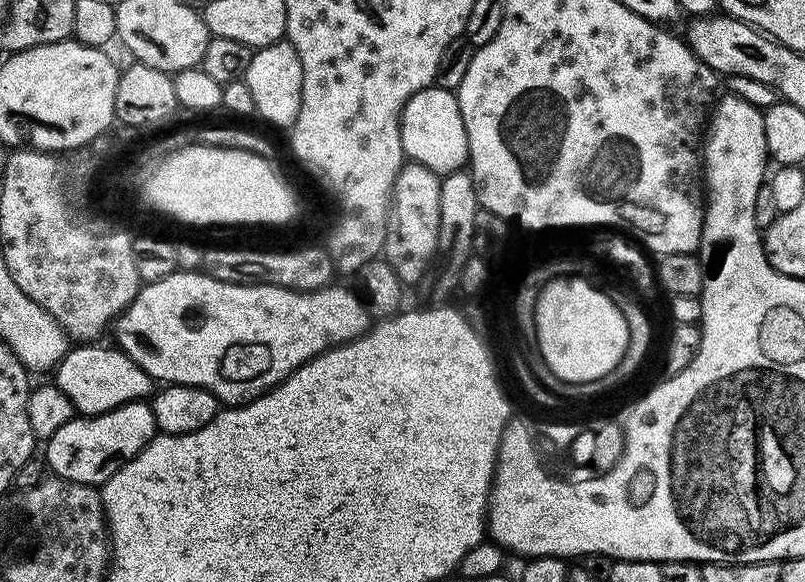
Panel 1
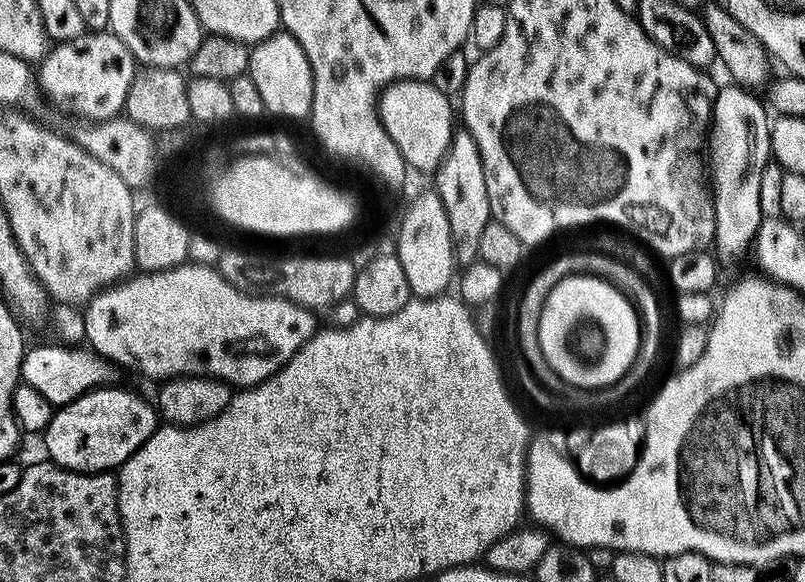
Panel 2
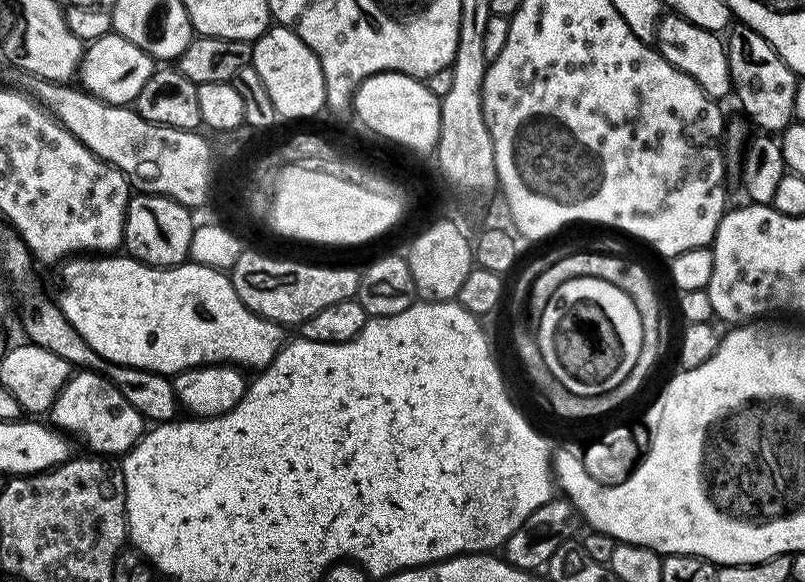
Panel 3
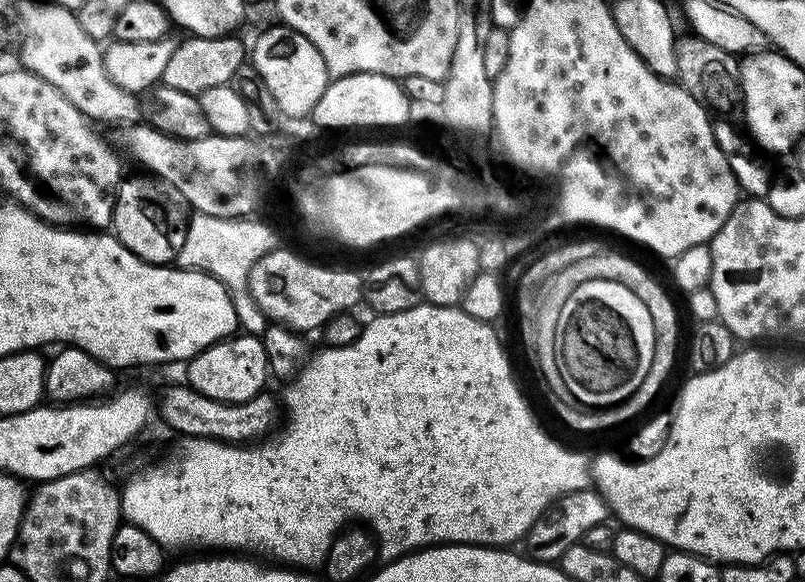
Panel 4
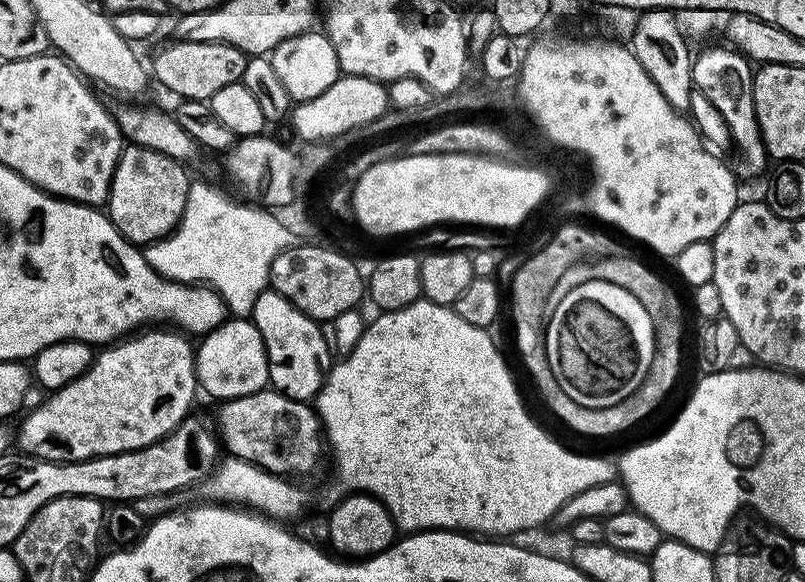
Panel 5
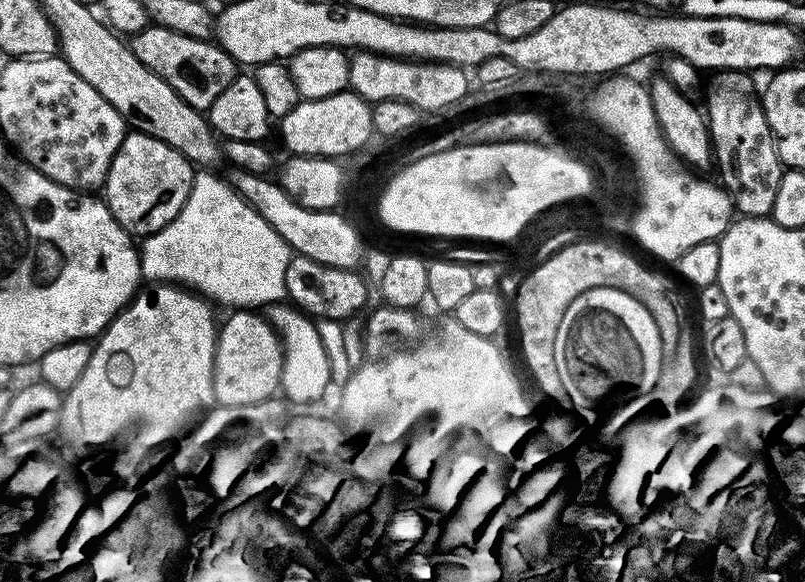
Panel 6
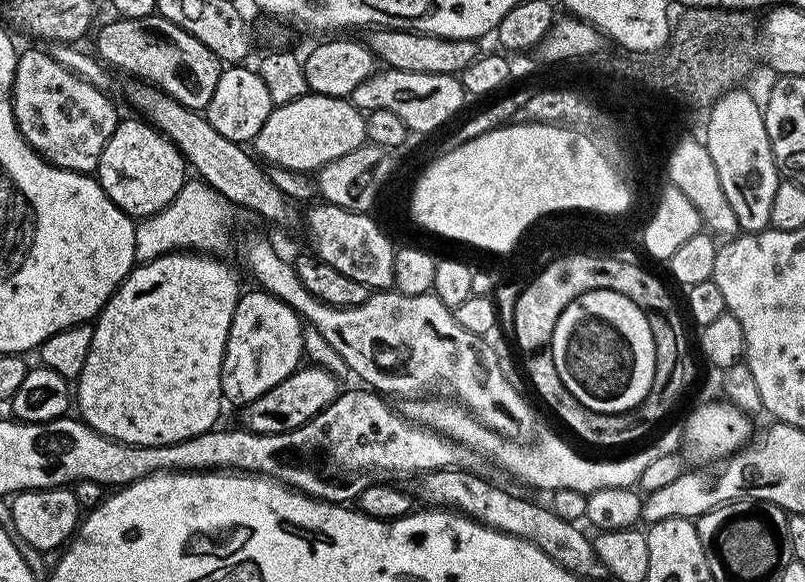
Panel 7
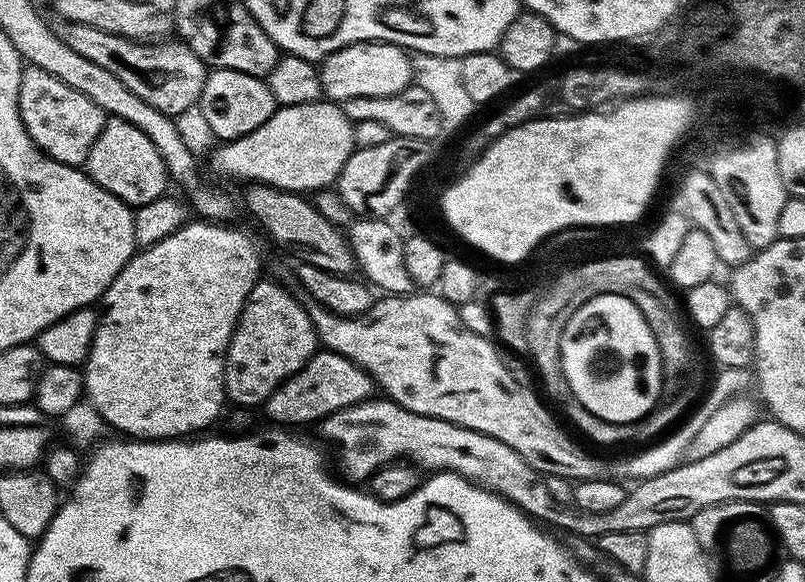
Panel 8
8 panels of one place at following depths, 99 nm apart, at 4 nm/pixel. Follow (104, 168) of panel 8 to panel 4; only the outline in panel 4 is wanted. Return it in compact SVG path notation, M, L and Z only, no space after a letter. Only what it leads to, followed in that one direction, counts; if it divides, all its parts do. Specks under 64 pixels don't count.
M139 174L121 179L116 192L116 205L112 215L111 231L116 239L147 264L168 266L179 257L182 242L186 242L186 230L190 219L189 205L172 184L152 174Z

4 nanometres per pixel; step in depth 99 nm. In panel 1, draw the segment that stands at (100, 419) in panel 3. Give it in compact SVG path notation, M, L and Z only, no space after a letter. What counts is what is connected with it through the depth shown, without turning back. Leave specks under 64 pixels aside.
M135 400L129 404L118 406L106 414L98 414L97 416L73 415L72 420L66 422L66 426L62 426L43 445L42 459L51 475L61 476L70 482L102 486L123 464L135 458L157 434L158 429L154 422L151 403Z

